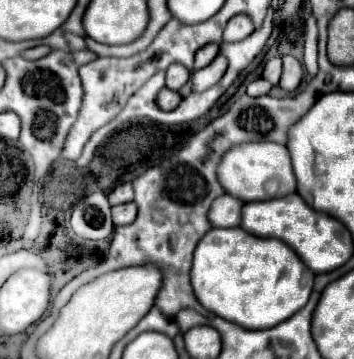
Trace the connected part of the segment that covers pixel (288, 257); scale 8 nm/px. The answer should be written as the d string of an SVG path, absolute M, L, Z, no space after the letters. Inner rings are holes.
M236 226L236 228L212 228L210 232L204 234L204 238L198 242L194 250L190 282L198 302L206 310L246 330L258 330L284 322L286 318L290 318L290 314L296 314L296 310L308 302L314 284L314 272L306 270L306 266L302 266L302 260L294 252L290 252L284 242L254 238L252 234Z

